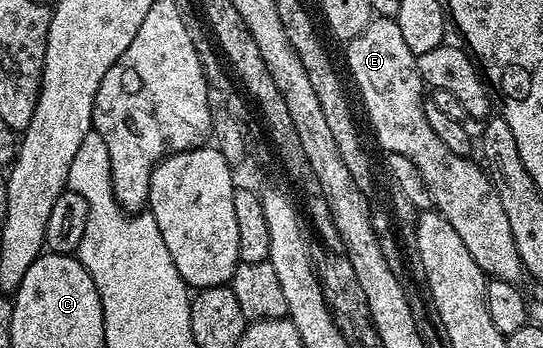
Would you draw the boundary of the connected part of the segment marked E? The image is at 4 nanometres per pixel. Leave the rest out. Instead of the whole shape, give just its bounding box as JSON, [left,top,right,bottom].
[345,18,524,284]

